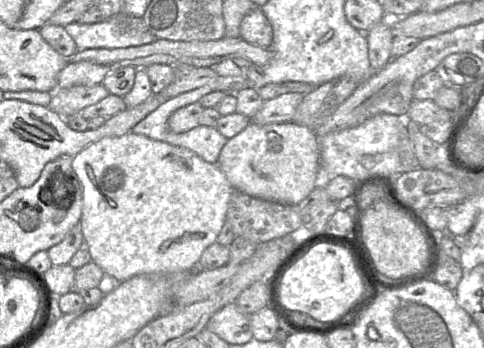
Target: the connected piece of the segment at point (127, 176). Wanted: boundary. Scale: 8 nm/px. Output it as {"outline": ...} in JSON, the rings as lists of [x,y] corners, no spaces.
{"outline":[[[130,131],[88,145],[74,156],[71,166],[82,187],[80,224],[92,262],[119,282],[141,274],[196,271],[201,255],[217,241],[226,222],[232,186],[217,164],[206,162],[189,149]]]}

